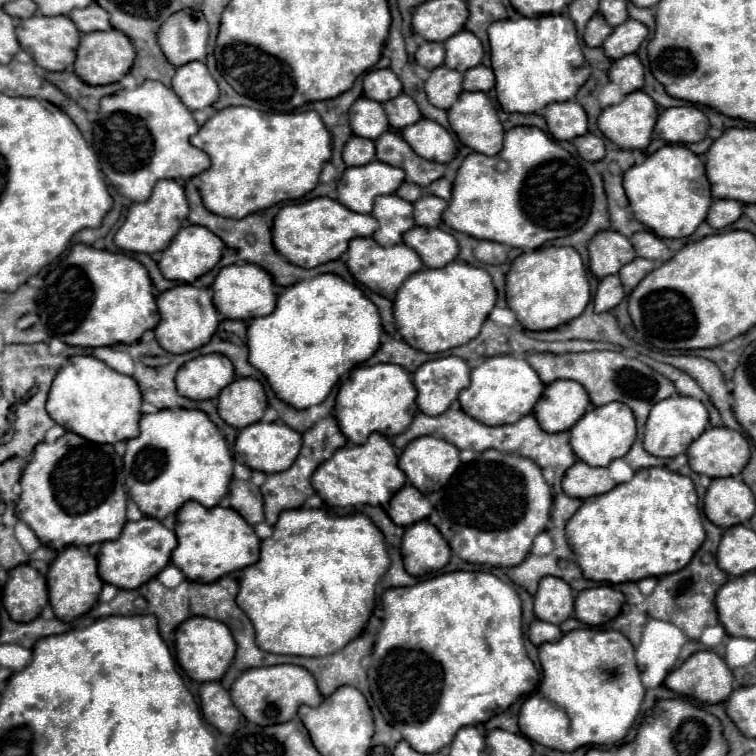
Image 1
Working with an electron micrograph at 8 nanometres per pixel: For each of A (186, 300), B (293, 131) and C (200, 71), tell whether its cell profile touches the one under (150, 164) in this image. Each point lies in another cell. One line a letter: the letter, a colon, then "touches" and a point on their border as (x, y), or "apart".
A: apart
B: touches (200, 150)
C: touches (180, 99)

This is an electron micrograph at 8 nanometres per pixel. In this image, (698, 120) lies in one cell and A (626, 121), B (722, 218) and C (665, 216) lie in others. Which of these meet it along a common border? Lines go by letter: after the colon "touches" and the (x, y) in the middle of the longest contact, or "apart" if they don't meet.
A: touches (655, 123)
B: apart
C: touches (677, 143)

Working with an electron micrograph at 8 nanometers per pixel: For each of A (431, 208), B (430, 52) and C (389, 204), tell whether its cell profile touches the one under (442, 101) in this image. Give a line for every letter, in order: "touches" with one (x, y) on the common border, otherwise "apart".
A: apart
B: touches (435, 67)
C: apart

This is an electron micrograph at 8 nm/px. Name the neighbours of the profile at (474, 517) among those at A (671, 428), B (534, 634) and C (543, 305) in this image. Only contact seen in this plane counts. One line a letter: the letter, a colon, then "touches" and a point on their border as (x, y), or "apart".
A: apart
B: apart
C: apart

